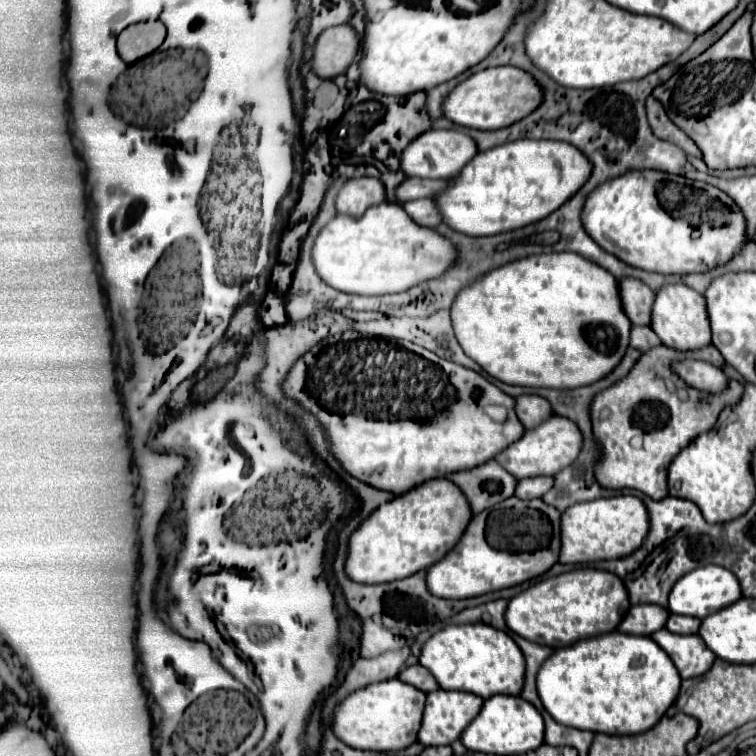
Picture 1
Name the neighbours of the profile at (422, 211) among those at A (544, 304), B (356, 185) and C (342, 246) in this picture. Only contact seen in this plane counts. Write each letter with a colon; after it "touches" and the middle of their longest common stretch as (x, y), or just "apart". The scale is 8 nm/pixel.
A: apart
B: apart
C: touches (414, 220)

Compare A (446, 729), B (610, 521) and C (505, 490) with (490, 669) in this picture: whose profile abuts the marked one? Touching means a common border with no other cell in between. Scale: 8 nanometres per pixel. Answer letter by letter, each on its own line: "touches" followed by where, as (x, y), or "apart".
A: touches (463, 690)
B: apart
C: apart

